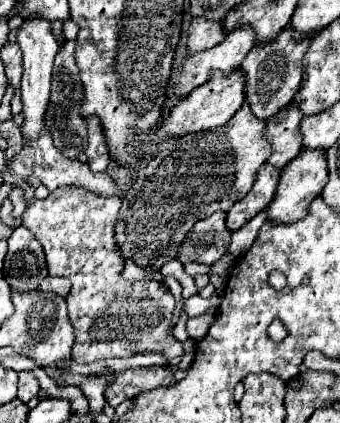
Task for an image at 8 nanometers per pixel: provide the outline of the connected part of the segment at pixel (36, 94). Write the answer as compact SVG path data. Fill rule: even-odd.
M28 17L24 19L22 27L18 29L16 43L20 45L24 53L24 77L22 77L22 103L24 103L24 141L32 141L40 135L42 121L44 121L44 111L48 105L50 97L50 81L52 81L52 65L54 57L58 53L58 41L52 35L52 23L48 19L40 17Z

